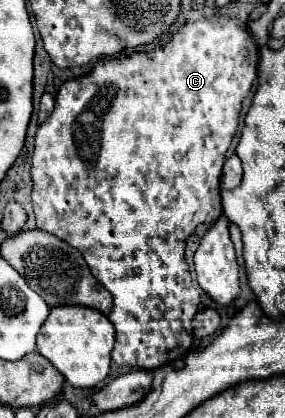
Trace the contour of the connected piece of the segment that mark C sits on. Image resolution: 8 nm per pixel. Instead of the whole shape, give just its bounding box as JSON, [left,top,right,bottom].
[31,17,259,369]

